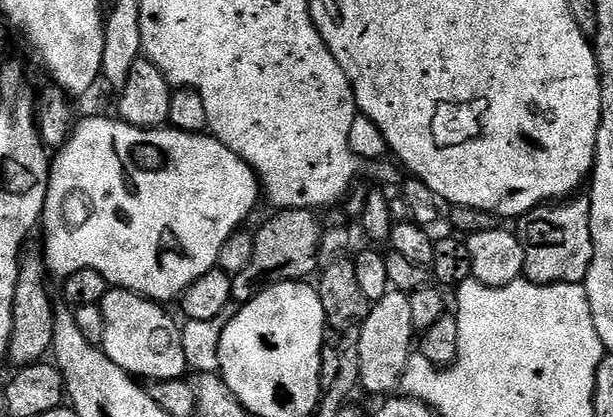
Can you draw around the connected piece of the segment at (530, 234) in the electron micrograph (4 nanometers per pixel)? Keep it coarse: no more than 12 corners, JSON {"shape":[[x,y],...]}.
{"shape":[[591,201],[518,216],[522,278],[586,284]]}

